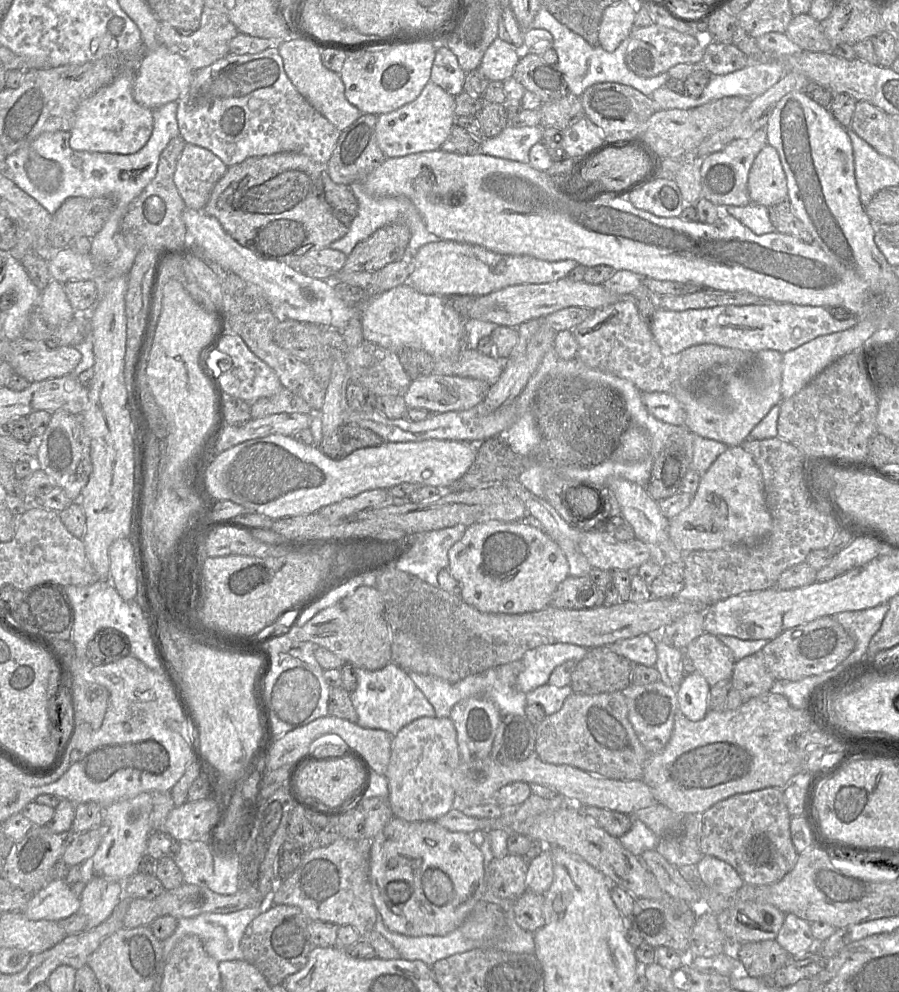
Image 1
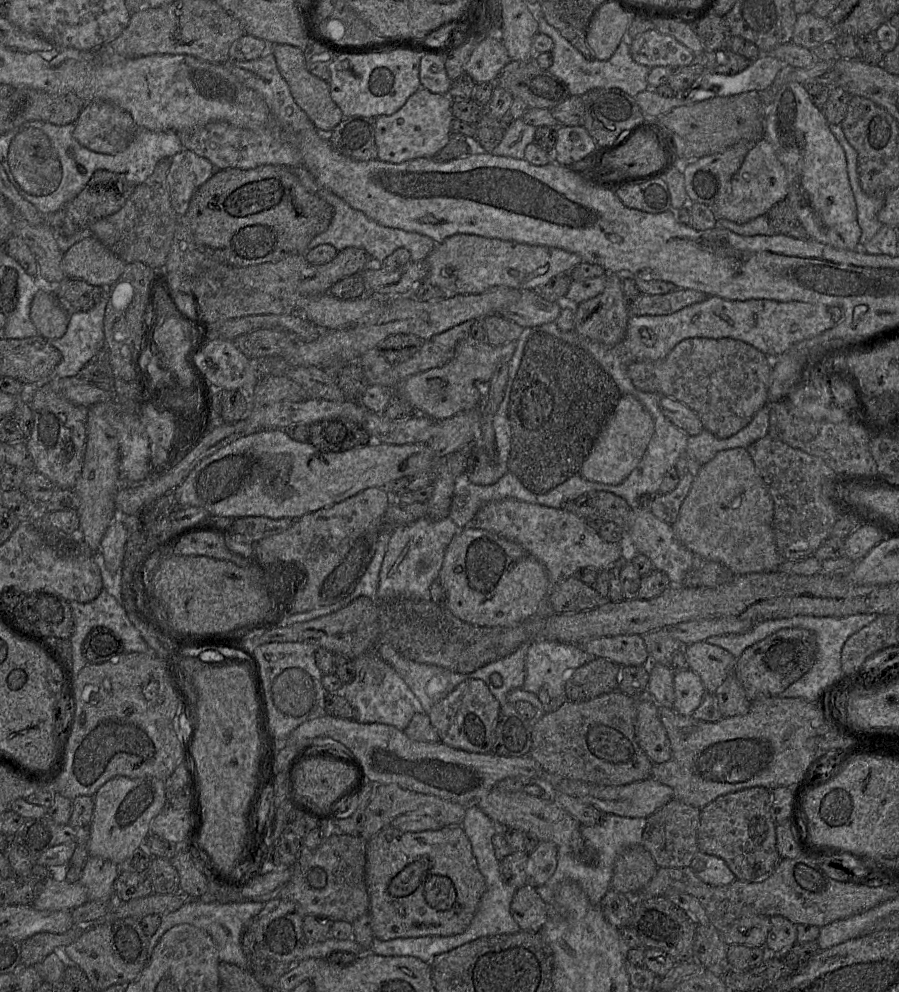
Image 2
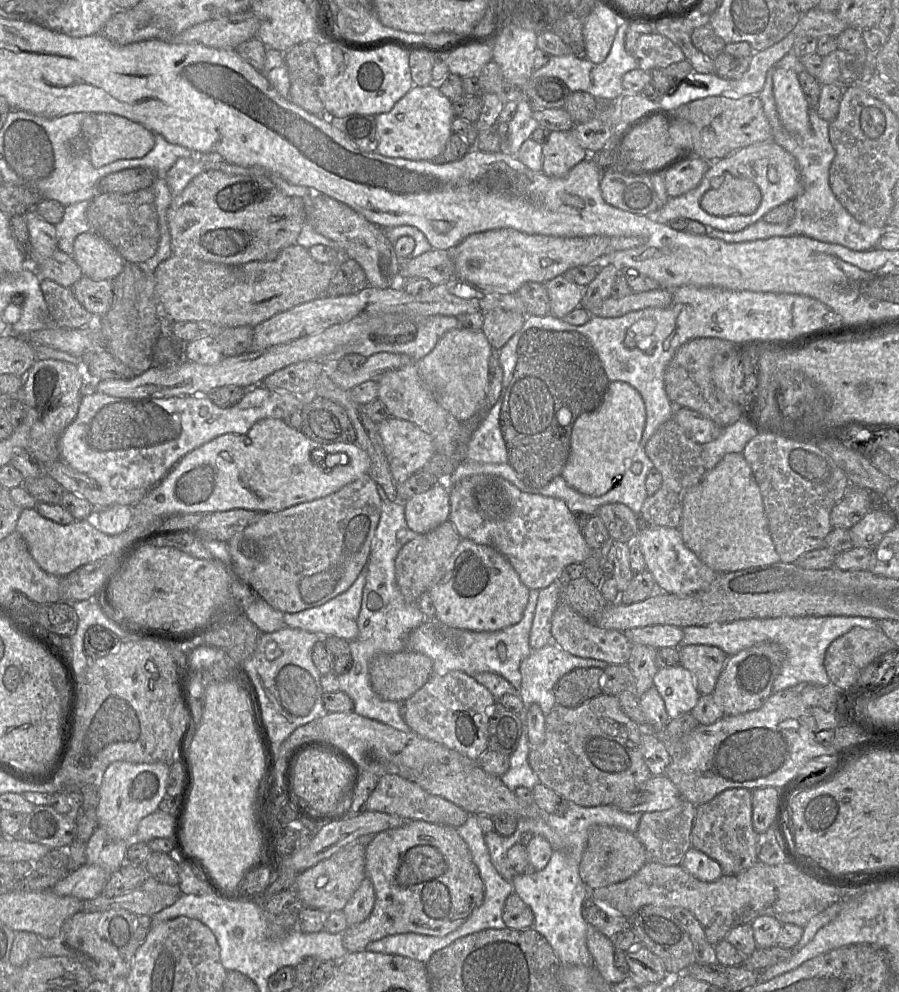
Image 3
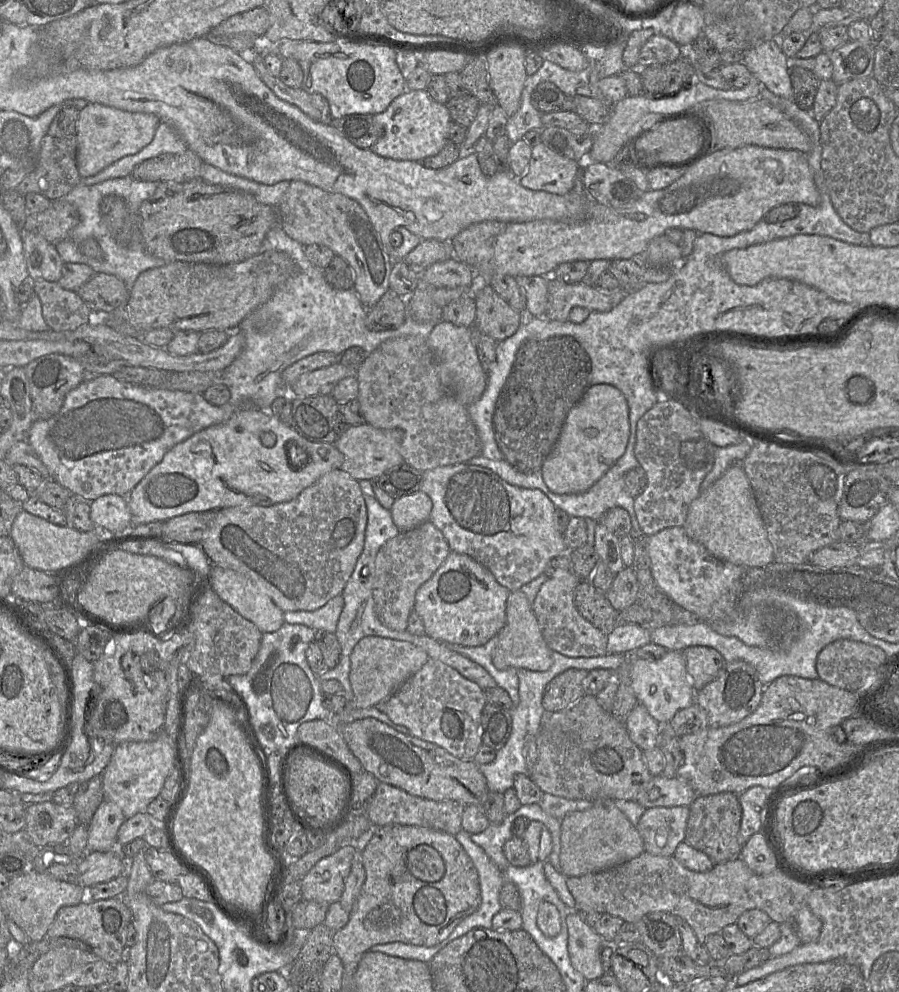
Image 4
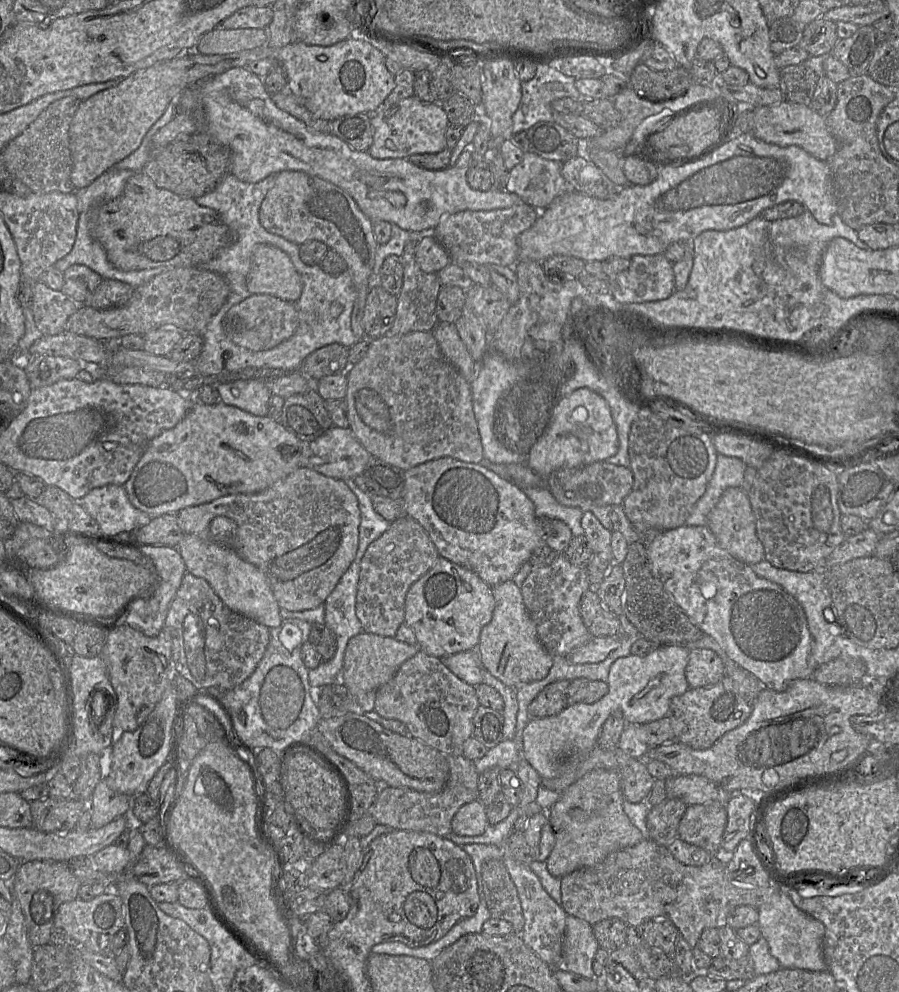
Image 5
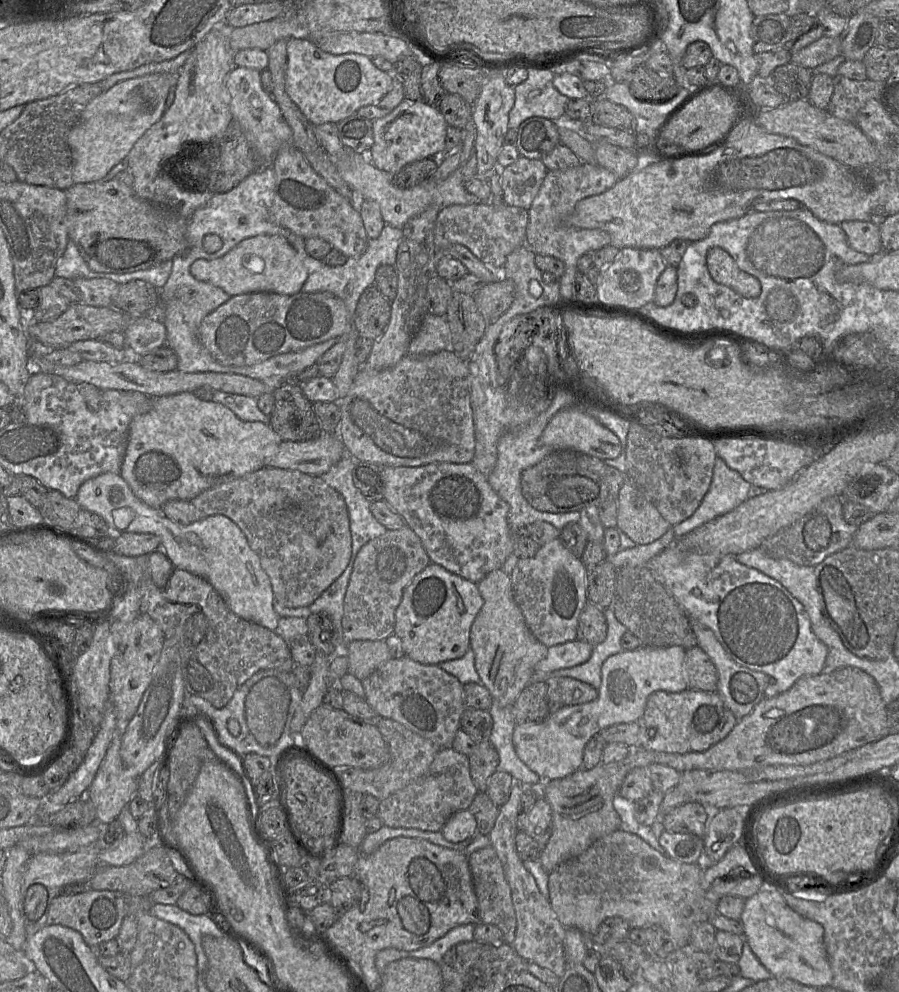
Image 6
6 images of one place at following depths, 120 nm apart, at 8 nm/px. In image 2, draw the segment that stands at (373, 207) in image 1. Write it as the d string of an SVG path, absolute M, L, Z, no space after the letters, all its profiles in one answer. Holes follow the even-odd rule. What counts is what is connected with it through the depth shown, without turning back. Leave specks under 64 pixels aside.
M319 187L316 193L332 207L333 216L328 228L324 232L316 235L309 242L308 250L321 244L330 244L334 246L337 251L348 247L357 247L364 249L373 259L381 262L400 247L409 250L411 261L426 259L428 254L436 247L436 242L429 236L384 226L375 222L368 218L363 212L349 206L343 199L328 189Z

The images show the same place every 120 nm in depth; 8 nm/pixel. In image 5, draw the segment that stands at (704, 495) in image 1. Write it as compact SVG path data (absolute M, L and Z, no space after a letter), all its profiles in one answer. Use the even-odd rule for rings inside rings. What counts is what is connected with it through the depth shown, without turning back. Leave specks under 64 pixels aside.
M742 487L728 488L710 512L707 527L718 545L731 556L748 565L765 559L764 547L756 532L756 520L746 491Z

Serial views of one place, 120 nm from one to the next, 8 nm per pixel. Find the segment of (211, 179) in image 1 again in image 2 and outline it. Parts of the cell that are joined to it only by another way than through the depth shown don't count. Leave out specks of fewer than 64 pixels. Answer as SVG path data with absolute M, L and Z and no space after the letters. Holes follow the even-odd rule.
M184 149L171 158L167 172L170 203L178 216L184 216L195 191L216 171L207 159Z

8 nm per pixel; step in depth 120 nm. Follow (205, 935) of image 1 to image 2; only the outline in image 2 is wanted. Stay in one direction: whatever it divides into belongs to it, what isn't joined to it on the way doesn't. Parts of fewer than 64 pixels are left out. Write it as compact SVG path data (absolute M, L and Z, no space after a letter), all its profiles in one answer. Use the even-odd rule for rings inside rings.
M193 898L176 911L159 915L161 916L161 923L156 932L149 938L148 956L150 958L155 946L166 931L179 924L190 924L204 930L211 936L217 948L220 962L234 964L244 970L250 970L249 961L241 946L241 935L246 925L262 911L264 905L265 903L253 901L203 902L199 898Z

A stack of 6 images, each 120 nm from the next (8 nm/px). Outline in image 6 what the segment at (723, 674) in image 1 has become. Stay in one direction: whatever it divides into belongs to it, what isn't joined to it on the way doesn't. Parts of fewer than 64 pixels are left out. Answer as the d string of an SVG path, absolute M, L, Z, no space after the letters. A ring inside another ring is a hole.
M700 647L685 651L684 672L688 689L716 692L717 670L710 657Z

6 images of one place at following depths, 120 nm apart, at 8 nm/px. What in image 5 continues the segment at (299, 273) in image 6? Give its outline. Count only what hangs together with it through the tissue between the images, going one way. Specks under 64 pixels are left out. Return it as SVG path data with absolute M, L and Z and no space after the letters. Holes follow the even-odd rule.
M269 244L255 247L246 286L251 294L268 294L289 302L296 302L303 289L288 254Z

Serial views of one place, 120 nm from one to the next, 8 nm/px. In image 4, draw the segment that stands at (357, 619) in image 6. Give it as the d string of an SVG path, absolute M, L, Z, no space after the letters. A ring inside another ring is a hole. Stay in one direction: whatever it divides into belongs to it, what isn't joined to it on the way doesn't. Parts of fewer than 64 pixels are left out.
M430 521L401 531L381 547L374 560L372 593L375 613L383 625L395 631L406 630L418 589L433 576L450 553L444 535Z

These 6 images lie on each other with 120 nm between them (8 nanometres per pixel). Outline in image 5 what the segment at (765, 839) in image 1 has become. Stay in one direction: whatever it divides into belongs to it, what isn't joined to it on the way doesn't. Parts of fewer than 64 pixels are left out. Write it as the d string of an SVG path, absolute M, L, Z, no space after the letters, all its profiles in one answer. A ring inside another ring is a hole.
M708 802L687 805L678 826L678 837L715 855L720 847L727 824L727 804Z

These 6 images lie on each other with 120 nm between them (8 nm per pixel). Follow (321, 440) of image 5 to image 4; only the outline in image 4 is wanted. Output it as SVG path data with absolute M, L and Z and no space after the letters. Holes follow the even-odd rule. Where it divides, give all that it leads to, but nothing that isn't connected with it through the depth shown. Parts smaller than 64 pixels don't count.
M364 423L360 426L348 426L334 442L334 446L343 455L340 470L352 478L361 481L376 481L389 469L404 463L400 453L400 444L404 432L401 429L379 429Z

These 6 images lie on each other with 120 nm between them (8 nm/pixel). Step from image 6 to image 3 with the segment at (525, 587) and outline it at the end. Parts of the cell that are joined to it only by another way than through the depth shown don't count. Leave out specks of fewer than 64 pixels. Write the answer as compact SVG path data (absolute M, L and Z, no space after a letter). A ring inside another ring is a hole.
M559 603L553 614L551 634L553 642L570 654L605 661L608 665L627 664L633 646L623 632L600 628L563 603Z

